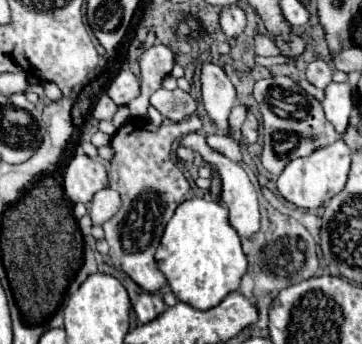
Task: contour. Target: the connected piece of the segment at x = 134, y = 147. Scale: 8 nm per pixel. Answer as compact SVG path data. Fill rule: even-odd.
M195 115L182 122L161 126L154 126L143 118L134 118L121 126L111 140L115 158L111 160L109 180L121 194L123 206L109 222L103 224L109 258L115 268L121 268L145 292L159 292L167 286L165 276L155 264L155 250L175 208L193 198L193 188L189 186L185 174L171 160L171 144L185 134L198 131L202 125L201 118Z

